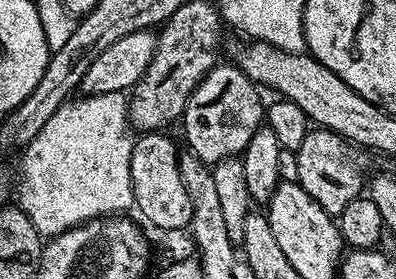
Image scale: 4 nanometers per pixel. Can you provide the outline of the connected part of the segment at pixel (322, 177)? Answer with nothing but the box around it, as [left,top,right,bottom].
[294,128,366,216]

